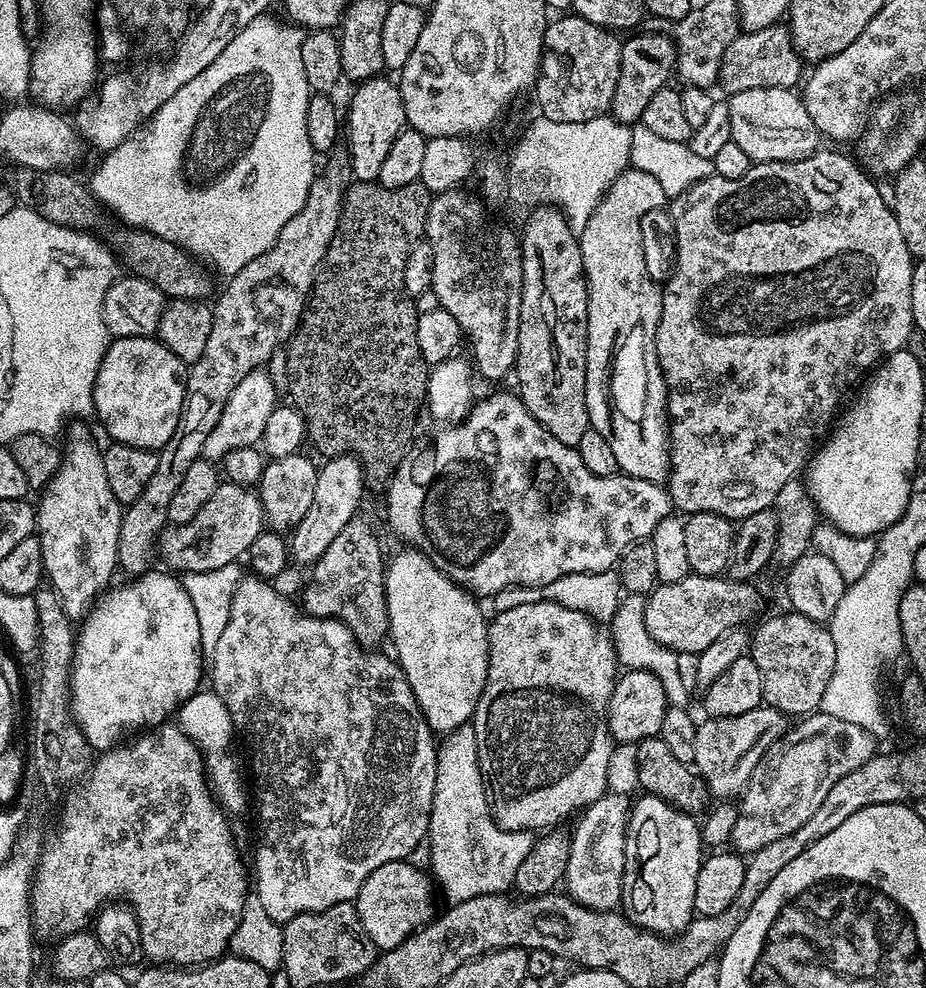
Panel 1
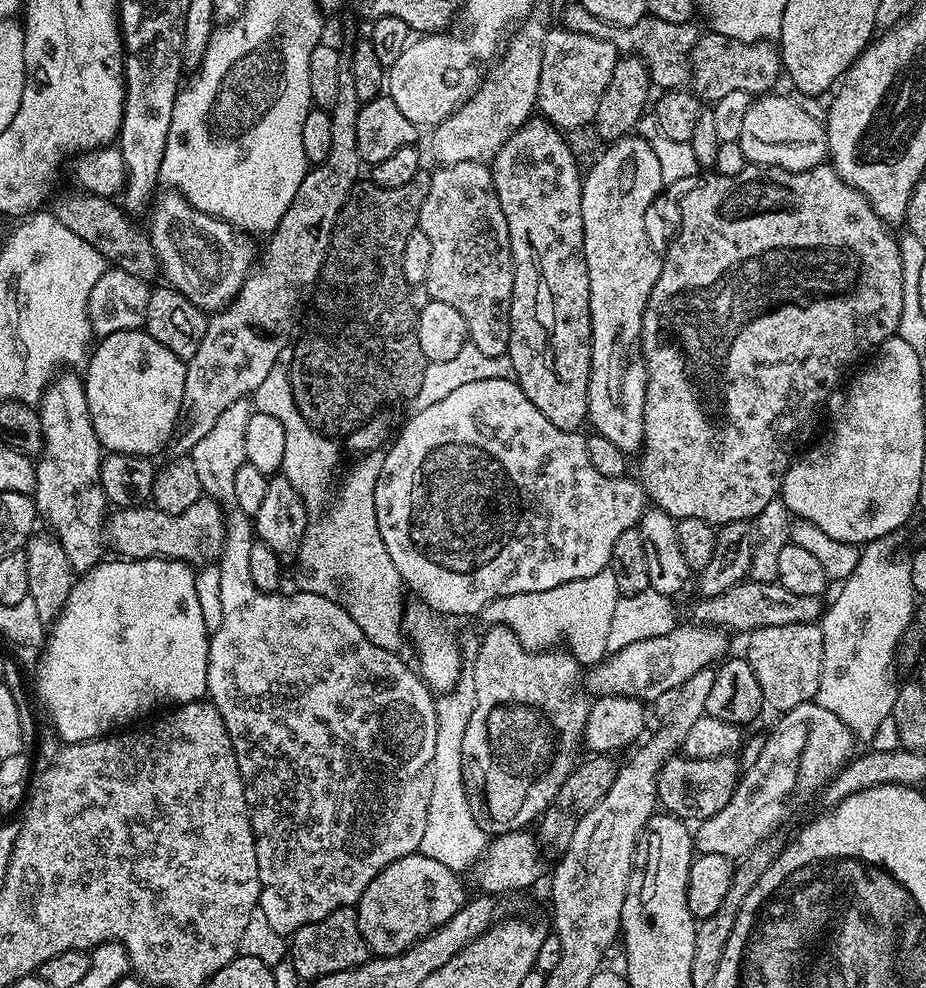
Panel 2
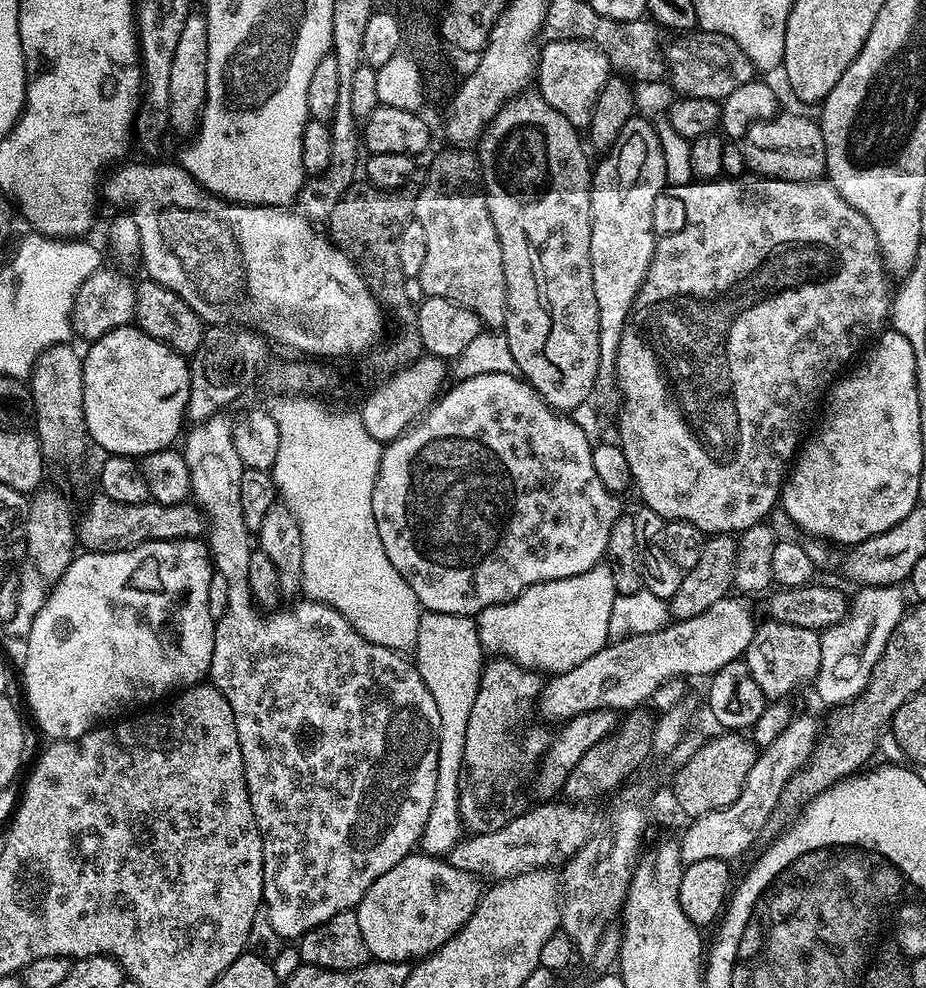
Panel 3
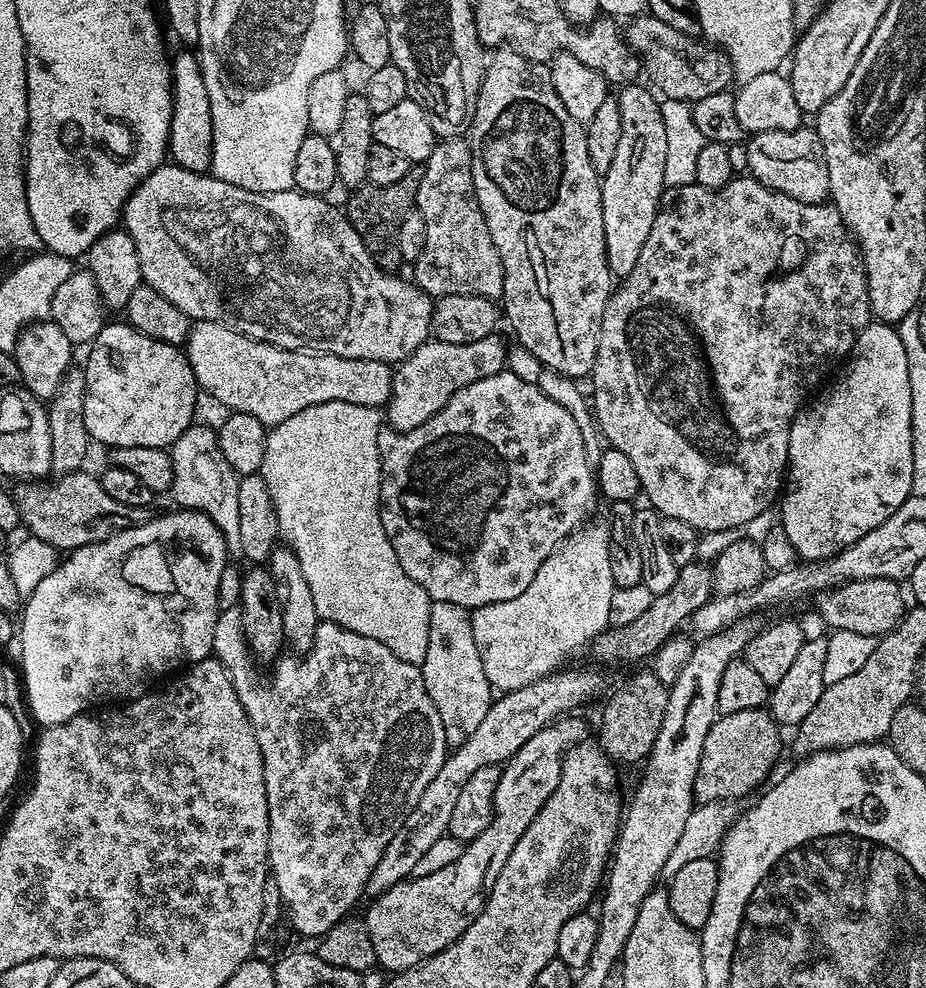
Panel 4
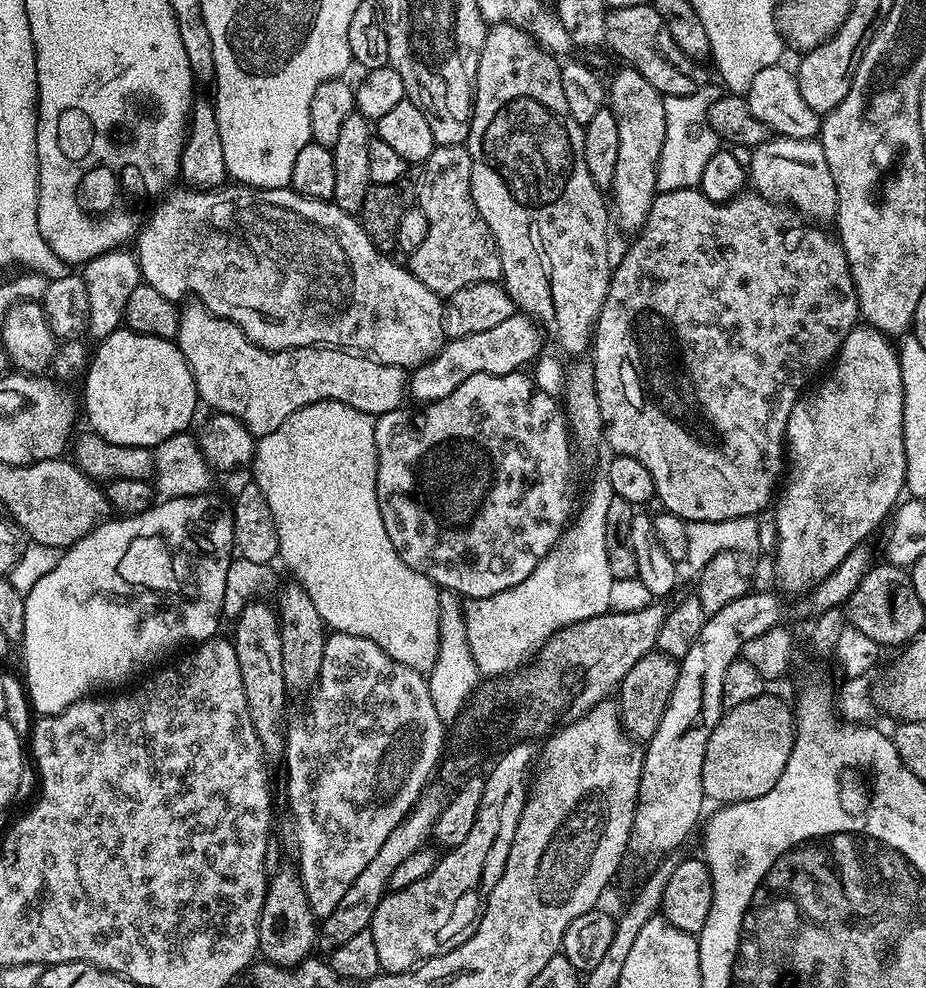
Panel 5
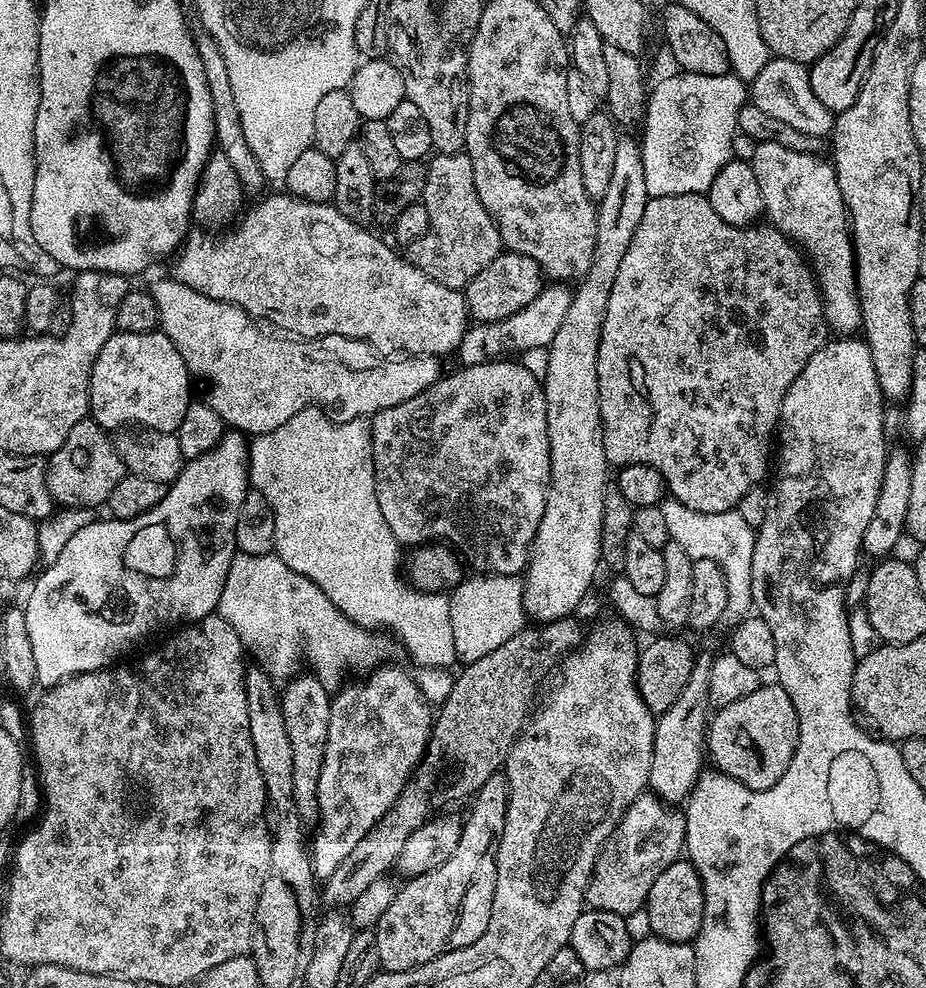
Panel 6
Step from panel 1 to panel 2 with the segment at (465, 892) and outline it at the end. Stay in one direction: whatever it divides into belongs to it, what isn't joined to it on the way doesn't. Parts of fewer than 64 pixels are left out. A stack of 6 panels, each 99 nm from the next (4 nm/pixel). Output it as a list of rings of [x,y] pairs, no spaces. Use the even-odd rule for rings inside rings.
[[[462,677],[452,687],[451,692],[443,693],[436,700],[436,737],[434,738],[434,758],[432,759],[432,785],[430,786],[430,810],[426,810],[426,830],[422,833],[419,855],[434,858],[434,862],[442,862],[452,872],[464,874],[471,869],[489,846],[489,837],[474,820],[470,810],[470,802],[466,798],[466,786],[462,778],[462,734],[466,734],[466,722],[470,722],[470,714],[474,714],[476,705],[476,684],[468,684]]]

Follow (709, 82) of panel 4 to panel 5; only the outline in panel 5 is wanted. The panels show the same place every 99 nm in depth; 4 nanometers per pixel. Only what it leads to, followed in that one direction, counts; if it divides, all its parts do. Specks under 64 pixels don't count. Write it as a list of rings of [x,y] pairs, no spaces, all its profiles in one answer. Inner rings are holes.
[[[651,3],[646,6],[622,6],[606,11],[606,38],[604,39],[607,51],[621,56],[623,63],[629,68],[638,70],[650,86],[654,86],[664,96],[685,96],[696,91],[697,61],[691,60],[665,32],[664,23],[658,10]]]

